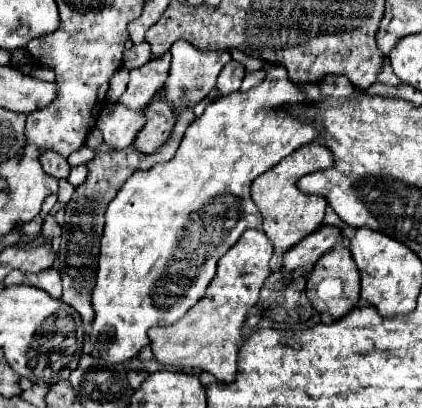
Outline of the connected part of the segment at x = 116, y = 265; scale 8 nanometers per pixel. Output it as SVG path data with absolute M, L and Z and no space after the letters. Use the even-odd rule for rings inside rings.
M272 65L268 69L268 75L264 79L262 85L258 87L252 87L250 91L242 93L242 91L236 91L236 93L230 93L230 95L224 95L216 101L212 101L206 111L202 113L202 117L198 117L184 133L182 141L180 141L180 147L176 151L176 155L162 163L162 165L154 165L150 167L148 171L136 171L124 185L122 189L118 191L118 195L112 199L112 203L108 205L108 211L106 211L106 225L104 225L104 235L102 235L102 247L100 247L100 261L98 261L98 273L96 273L96 287L92 291L92 305L94 305L94 311L96 311L96 319L88 331L88 341L86 341L86 351L84 353L90 353L90 355L96 355L108 363L124 363L132 357L138 355L138 351L150 343L148 339L148 329L150 327L156 327L156 325L172 325L176 323L178 319L182 319L186 315L186 311L198 301L204 297L204 291L208 287L208 283L212 281L214 273L216 273L216 263L218 259L240 239L240 235L246 231L246 229L262 229L262 217L254 205L254 201L250 199L250 185L252 181L268 171L272 165L276 165L280 159L284 159L286 155L290 155L292 151L296 151L298 147L310 143L312 139L316 139L316 129L312 125L306 125L302 121L298 121L294 115L290 113L284 113L280 107L282 105L302 105L302 103L308 103L310 99L306 99L306 95L302 91L298 91L292 81L288 79L288 71L280 65Z

